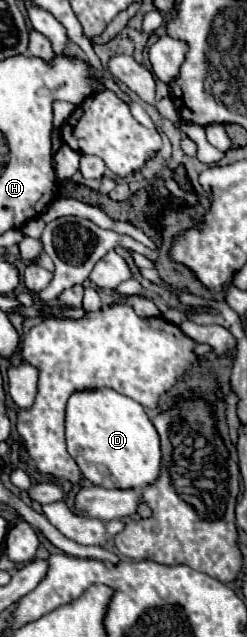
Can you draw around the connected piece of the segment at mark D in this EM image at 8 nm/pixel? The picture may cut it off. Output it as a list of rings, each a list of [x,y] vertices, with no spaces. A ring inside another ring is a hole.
[[[84,390],[72,394],[66,408],[66,444],[82,474],[104,488],[144,488],[160,476],[160,438],[144,408],[116,390]]]

